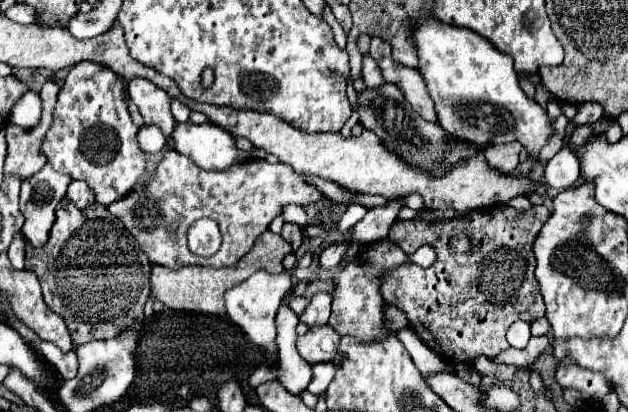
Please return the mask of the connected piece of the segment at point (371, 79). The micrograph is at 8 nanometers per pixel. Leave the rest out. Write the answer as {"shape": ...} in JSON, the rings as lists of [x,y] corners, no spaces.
{"shape":[[[364,54],[364,60],[362,60],[362,78],[364,78],[366,86],[382,86],[384,84],[380,68],[368,54]]]}

